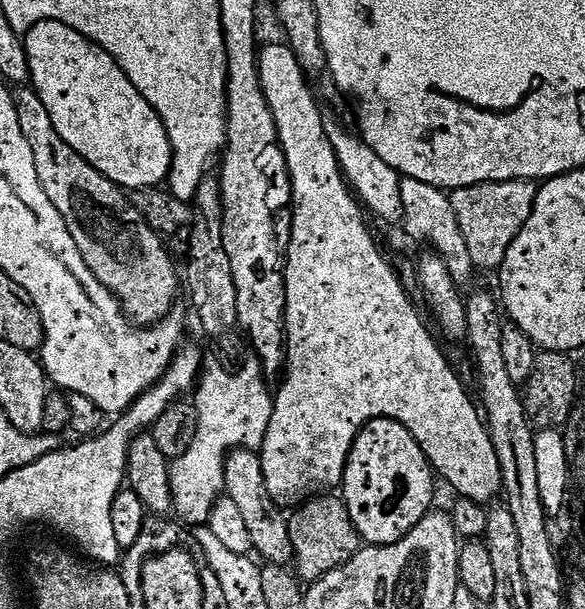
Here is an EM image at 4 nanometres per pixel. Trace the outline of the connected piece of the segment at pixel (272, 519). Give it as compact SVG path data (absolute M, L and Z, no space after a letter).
M255 449L232 451L227 456L227 464L225 465L225 483L226 498L236 503L237 510L241 512L241 518L245 520L245 525L249 528L254 554L267 563L290 564L295 555L289 519L271 500L269 489L265 489L265 473L261 469L259 451Z

